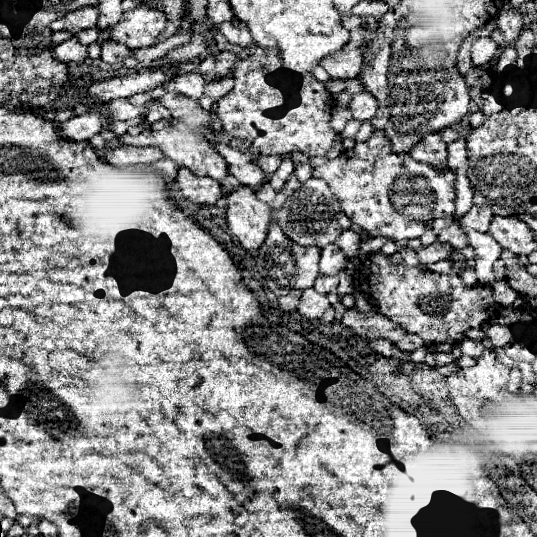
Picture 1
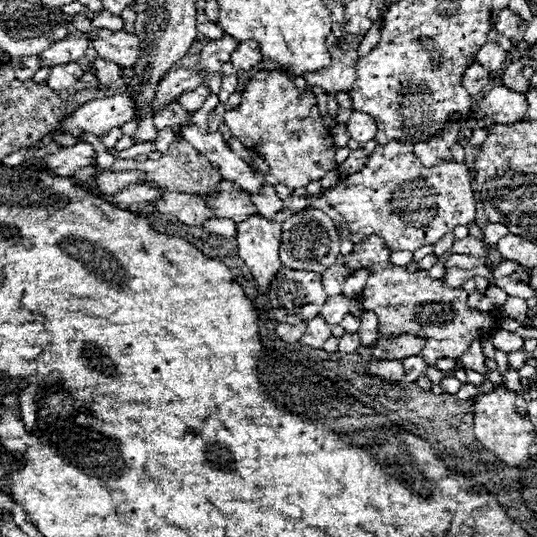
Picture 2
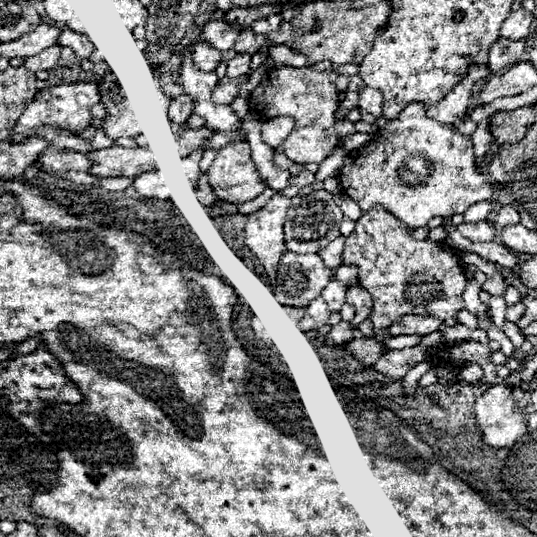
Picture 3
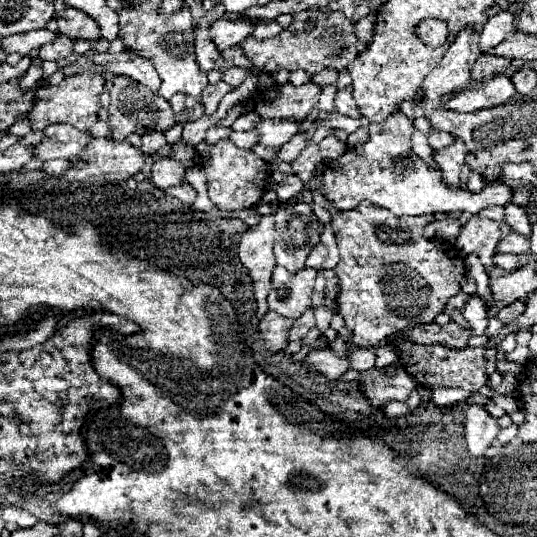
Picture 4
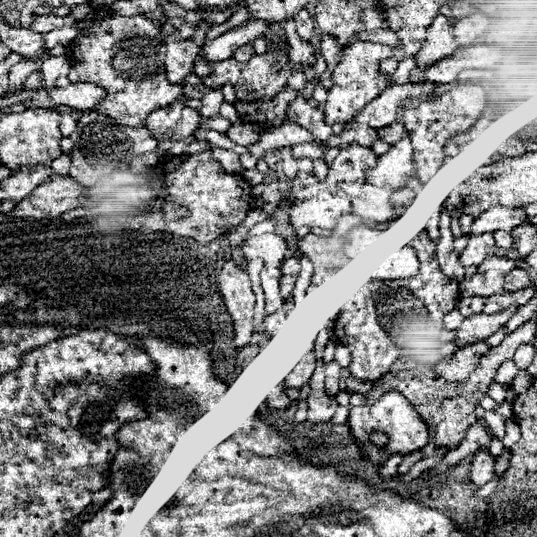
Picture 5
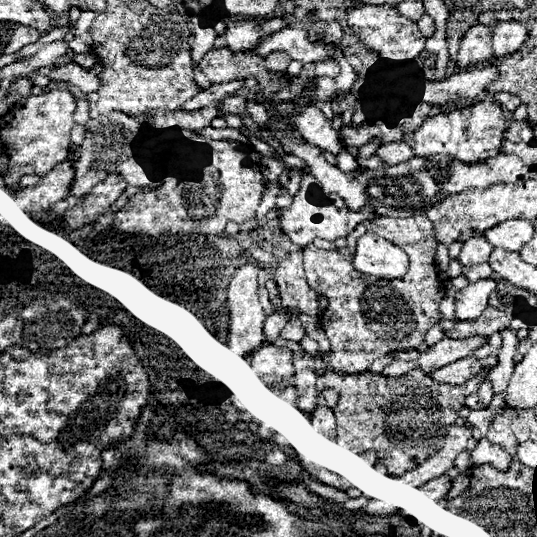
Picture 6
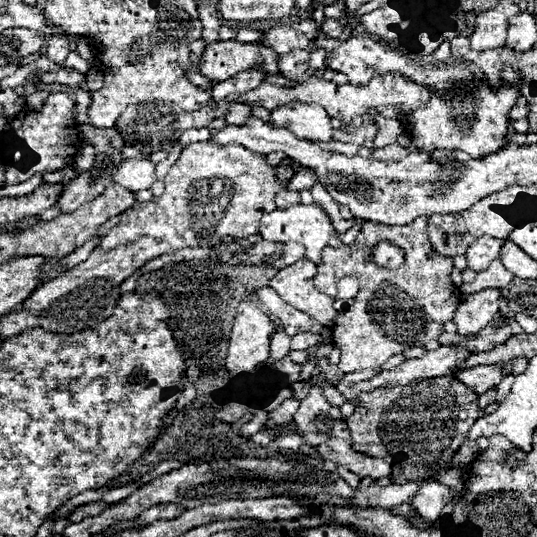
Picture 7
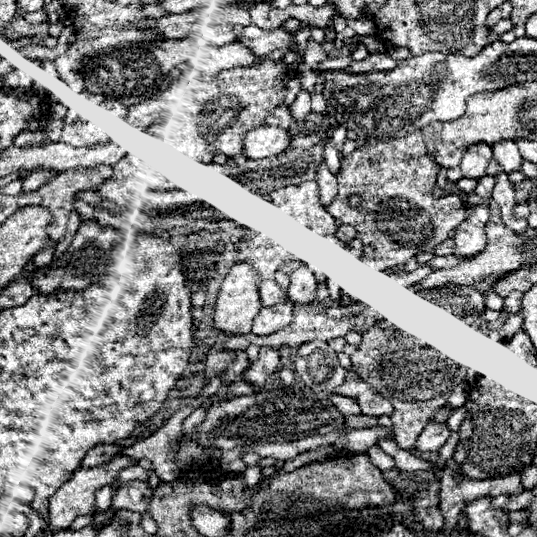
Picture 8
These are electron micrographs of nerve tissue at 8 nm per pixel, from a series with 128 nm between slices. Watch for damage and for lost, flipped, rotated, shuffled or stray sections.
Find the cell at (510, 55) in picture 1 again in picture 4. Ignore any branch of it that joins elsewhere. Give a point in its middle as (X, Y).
(525, 80)

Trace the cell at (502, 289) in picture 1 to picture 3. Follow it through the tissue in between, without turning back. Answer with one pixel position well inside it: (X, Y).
(536, 311)

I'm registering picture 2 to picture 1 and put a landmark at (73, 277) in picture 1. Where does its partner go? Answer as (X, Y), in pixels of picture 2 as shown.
(80, 303)

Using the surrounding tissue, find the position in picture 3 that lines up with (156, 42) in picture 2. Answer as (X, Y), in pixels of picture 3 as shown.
(167, 13)

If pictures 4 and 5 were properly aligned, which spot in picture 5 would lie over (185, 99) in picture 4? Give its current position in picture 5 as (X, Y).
(157, 125)

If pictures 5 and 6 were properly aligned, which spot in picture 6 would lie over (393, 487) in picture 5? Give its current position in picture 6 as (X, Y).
(345, 502)

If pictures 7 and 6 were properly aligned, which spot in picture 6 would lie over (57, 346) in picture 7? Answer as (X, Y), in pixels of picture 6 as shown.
(38, 361)

